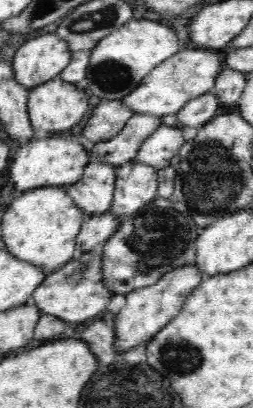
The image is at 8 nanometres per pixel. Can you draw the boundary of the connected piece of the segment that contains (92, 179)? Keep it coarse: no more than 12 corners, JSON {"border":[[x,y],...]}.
{"border":[[90,161],[67,187],[84,217],[109,211],[114,166]]}

